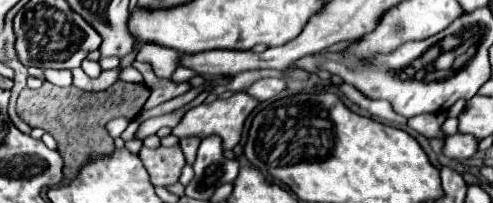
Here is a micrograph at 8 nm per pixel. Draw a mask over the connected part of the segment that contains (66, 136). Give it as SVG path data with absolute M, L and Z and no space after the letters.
M45 80L37 90L26 87L20 92L16 111L27 125L41 127L57 139L59 153L63 155L64 161L64 178L59 185L64 185L77 179L79 169L85 167L91 159L111 155L115 151L113 137L109 137L105 125L115 117L129 117L129 119L137 117L147 97L149 97L149 87L145 83L117 81L107 91L83 93L77 87L55 87Z

